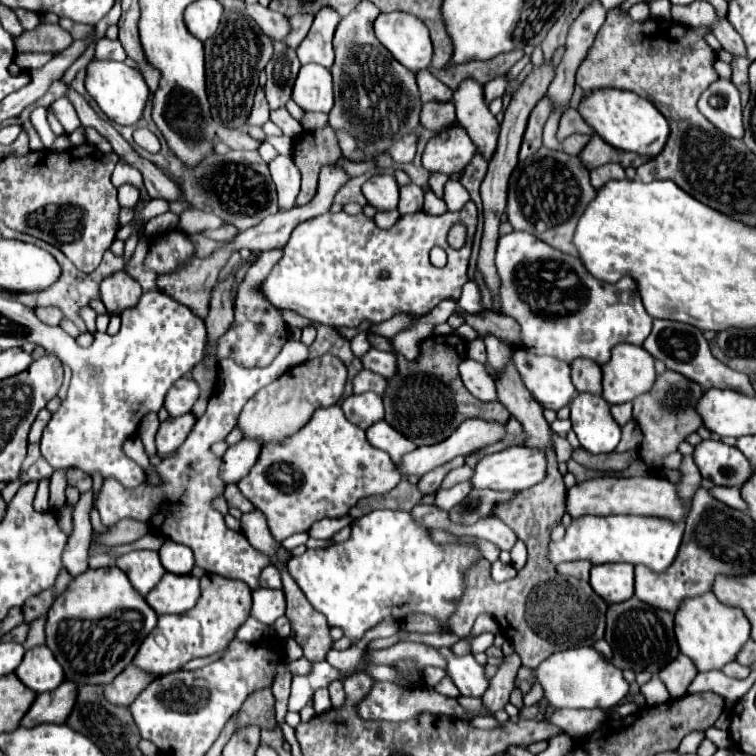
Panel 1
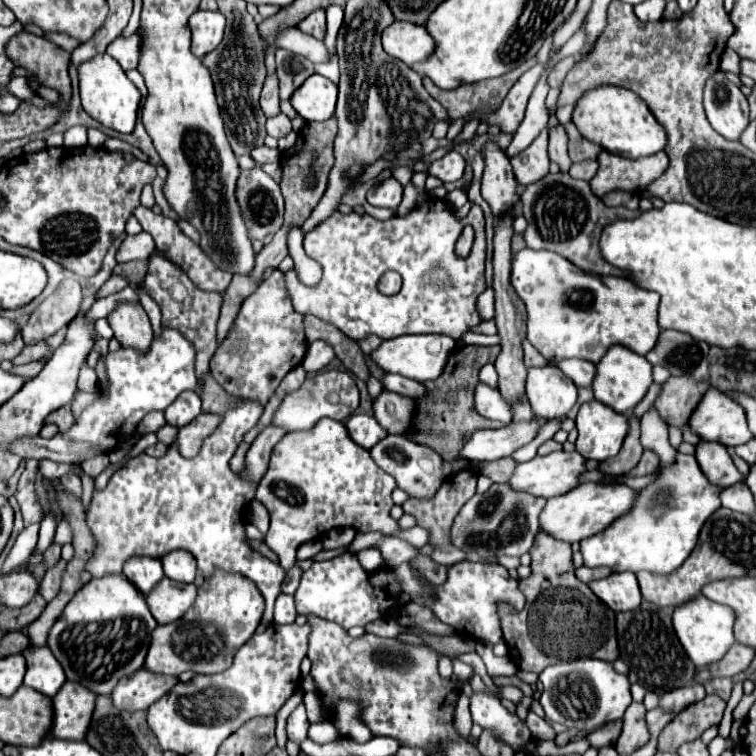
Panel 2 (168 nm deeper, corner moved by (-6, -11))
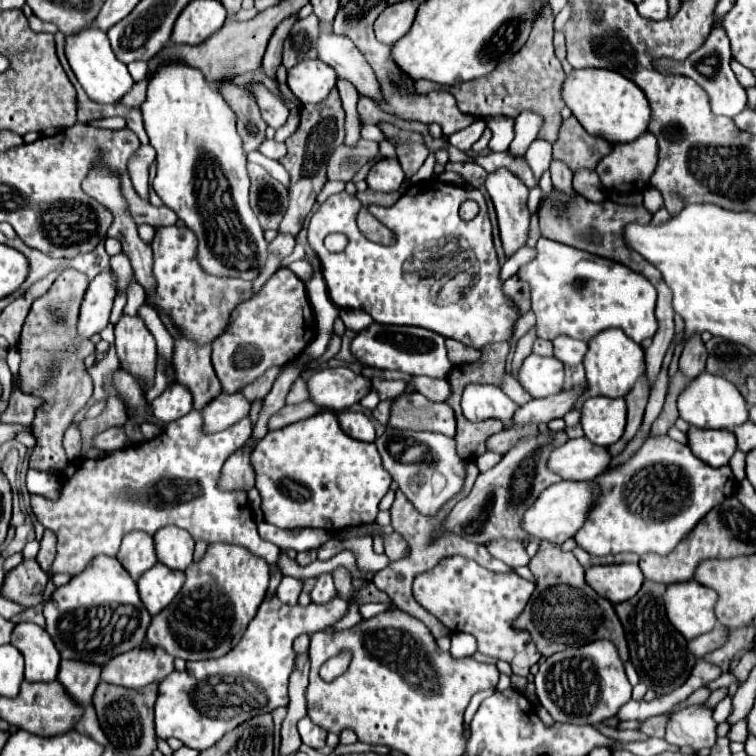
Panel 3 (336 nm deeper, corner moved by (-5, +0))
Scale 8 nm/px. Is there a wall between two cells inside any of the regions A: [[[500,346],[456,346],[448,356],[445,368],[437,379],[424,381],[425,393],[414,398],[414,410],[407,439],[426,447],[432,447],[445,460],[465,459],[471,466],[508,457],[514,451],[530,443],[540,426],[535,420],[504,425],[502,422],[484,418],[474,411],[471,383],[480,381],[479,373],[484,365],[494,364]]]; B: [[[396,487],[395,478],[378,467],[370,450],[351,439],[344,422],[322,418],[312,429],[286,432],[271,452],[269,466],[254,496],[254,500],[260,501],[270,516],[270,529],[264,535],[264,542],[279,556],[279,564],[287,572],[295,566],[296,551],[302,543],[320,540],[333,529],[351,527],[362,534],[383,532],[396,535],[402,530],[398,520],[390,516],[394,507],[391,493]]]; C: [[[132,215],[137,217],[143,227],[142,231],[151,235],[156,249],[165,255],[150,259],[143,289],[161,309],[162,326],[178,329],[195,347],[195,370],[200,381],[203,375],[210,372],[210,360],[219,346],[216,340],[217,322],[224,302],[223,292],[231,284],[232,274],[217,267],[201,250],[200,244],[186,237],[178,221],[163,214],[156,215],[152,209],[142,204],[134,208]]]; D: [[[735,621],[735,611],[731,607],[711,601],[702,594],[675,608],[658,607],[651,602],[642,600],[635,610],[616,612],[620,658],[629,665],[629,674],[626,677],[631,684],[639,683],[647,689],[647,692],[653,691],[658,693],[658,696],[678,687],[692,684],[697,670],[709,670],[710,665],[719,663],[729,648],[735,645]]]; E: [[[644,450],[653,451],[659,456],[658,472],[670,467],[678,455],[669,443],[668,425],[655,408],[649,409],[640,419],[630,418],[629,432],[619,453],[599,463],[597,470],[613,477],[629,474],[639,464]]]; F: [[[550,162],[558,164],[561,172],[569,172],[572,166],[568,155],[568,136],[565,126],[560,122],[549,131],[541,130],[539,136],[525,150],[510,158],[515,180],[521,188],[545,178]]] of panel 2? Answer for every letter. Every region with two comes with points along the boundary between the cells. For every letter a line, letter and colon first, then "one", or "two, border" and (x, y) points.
A: two, border (504, 425), (492, 428), (483, 427), (475, 430), (459, 448), (459, 457)
B: one
C: two, border (164, 257), (172, 260), (200, 288), (217, 291), (222, 294)
D: two, border (674, 608), (671, 614), (674, 632), (682, 649), (697, 669)
E: two, border (640, 419), (639, 442), (644, 449)
F: two, border (548, 131), (547, 154), (550, 161)

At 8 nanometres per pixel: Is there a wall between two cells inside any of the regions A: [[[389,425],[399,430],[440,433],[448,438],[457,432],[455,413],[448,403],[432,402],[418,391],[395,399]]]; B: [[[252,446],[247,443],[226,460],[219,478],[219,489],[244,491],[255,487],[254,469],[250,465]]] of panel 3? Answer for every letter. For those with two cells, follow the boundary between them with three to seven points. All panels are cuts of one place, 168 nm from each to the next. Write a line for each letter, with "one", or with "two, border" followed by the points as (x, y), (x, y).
A: one
B: one

